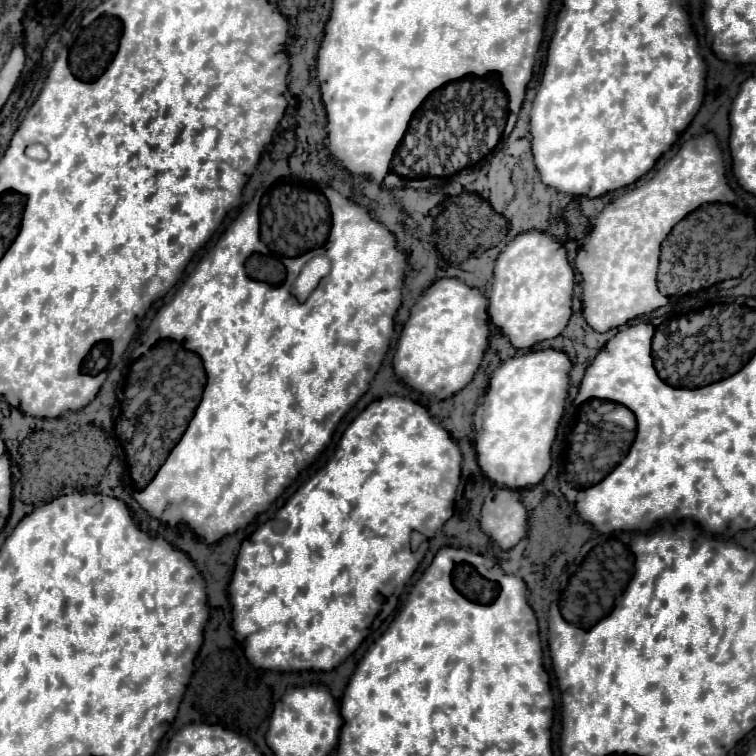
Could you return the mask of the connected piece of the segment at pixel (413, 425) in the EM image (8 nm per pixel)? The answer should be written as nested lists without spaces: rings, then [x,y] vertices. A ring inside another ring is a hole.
[[[394,395],[382,397],[380,401],[370,403],[344,431],[340,445],[338,445],[334,457],[330,459],[330,463],[320,473],[316,473],[304,487],[300,487],[288,499],[288,503],[274,515],[274,519],[270,519],[266,525],[256,529],[248,539],[244,539],[244,543],[240,547],[236,567],[234,567],[230,585],[228,585],[228,593],[230,593],[230,605],[232,605],[234,639],[242,643],[248,663],[252,667],[262,667],[266,671],[272,669],[272,671],[284,671],[284,673],[306,671],[306,669],[308,671],[332,671],[340,663],[344,663],[366,639],[372,625],[378,619],[382,623],[394,611],[396,601],[398,601],[400,593],[404,591],[404,585],[408,583],[408,579],[416,571],[418,563],[422,561],[422,557],[428,549],[428,539],[414,551],[410,545],[412,531],[426,535],[428,531],[440,529],[452,517],[454,495],[456,495],[456,487],[460,481],[460,463],[462,463],[462,455],[458,451],[458,445],[450,439],[448,431],[440,423],[436,423],[434,417],[422,405],[418,405],[410,399],[394,397]]]

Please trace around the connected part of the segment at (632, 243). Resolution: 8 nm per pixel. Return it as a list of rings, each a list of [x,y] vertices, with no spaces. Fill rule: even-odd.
[[[714,135],[694,137],[654,177],[640,179],[604,207],[576,255],[576,269],[582,275],[584,317],[594,331],[606,333],[668,303],[668,297],[656,287],[660,243],[676,223],[700,205],[737,204],[741,197],[728,187],[724,173],[722,151]]]

